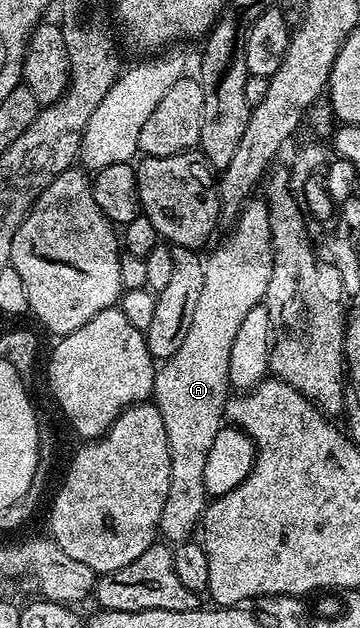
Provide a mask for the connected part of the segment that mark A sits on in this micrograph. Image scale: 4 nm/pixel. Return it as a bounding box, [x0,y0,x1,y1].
[153,198,275,542]

